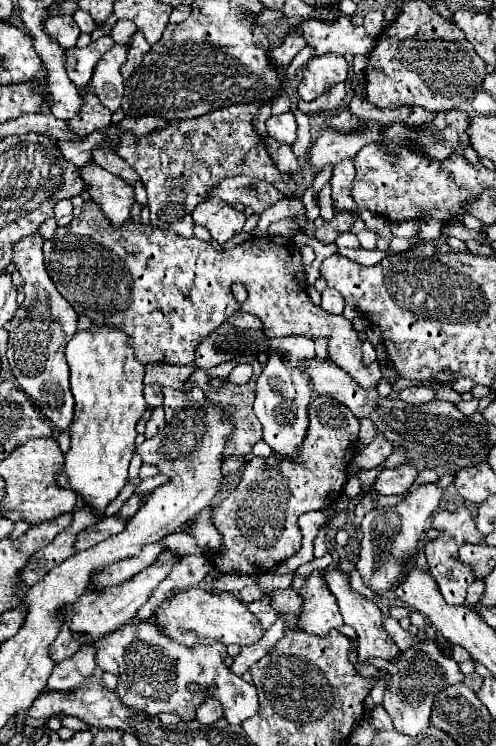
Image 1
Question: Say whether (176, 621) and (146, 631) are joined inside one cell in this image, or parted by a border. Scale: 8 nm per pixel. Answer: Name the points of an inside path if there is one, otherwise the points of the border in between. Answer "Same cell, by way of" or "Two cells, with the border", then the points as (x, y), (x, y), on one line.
Two cells, with the border (154, 617), (161, 626), (161, 629), (164, 629), (165, 635), (168, 635), (172, 640), (184, 646), (212, 645), (216, 642), (223, 642), (226, 645)

